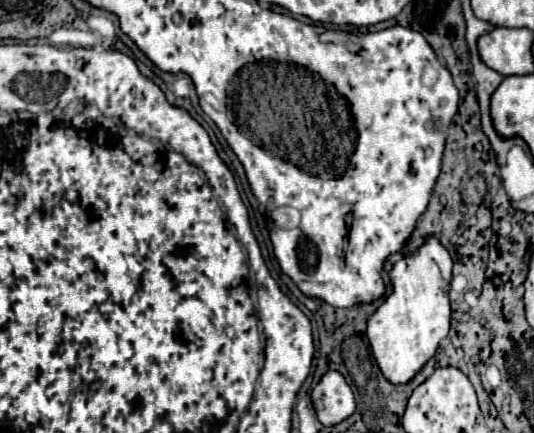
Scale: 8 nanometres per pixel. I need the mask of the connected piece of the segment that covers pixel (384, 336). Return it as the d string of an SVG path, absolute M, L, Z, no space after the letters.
M430 237L414 255L404 257L392 269L392 293L368 319L368 341L382 375L394 385L410 383L434 357L440 341L450 331L448 285L452 259L436 237Z

